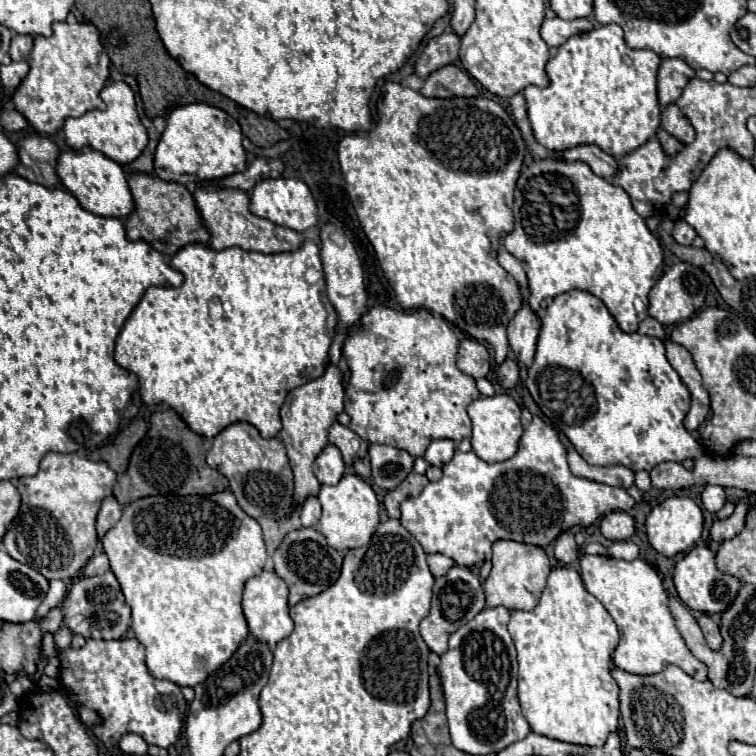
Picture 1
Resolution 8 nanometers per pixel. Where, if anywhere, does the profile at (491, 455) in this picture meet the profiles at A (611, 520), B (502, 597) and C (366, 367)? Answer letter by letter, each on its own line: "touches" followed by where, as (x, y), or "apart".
A: apart
B: apart
C: touches (469, 417)

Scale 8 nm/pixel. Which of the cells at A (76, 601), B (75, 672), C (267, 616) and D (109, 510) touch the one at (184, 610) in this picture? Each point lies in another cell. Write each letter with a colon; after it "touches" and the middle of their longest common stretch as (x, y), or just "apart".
A: touches (124, 598)
B: touches (147, 667)
C: touches (242, 598)
D: touches (113, 525)

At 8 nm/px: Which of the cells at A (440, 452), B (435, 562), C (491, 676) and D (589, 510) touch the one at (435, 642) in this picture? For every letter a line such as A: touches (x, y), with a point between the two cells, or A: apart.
A: apart
B: touches (445, 573)
C: touches (460, 626)
D: touches (462, 565)

